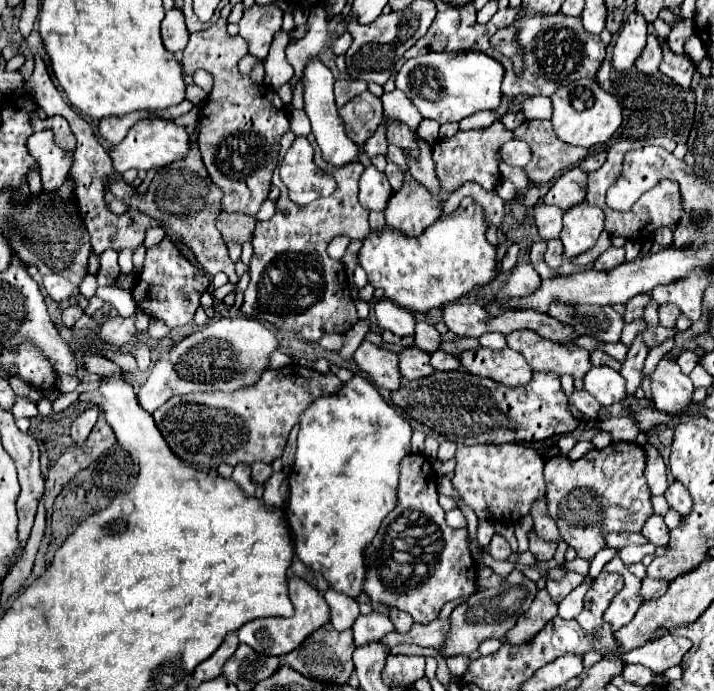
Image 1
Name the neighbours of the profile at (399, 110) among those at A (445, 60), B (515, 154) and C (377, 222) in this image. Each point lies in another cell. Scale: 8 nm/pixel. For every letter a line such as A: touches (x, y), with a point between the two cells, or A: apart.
A: touches (412, 102)
B: apart
C: apart

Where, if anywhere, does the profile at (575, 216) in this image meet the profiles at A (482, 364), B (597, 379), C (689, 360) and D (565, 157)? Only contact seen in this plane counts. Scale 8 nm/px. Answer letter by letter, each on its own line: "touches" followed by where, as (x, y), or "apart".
A: apart
B: apart
C: apart
D: apart

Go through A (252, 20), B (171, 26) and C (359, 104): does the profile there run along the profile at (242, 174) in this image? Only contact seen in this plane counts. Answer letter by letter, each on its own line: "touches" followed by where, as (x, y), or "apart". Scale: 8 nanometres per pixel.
A: touches (244, 41)
B: touches (187, 42)
C: apart

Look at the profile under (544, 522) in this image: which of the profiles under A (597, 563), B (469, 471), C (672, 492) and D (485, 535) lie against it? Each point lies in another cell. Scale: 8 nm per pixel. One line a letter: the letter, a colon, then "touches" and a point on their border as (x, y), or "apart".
A: apart
B: touches (532, 504)
C: apart
D: apart

